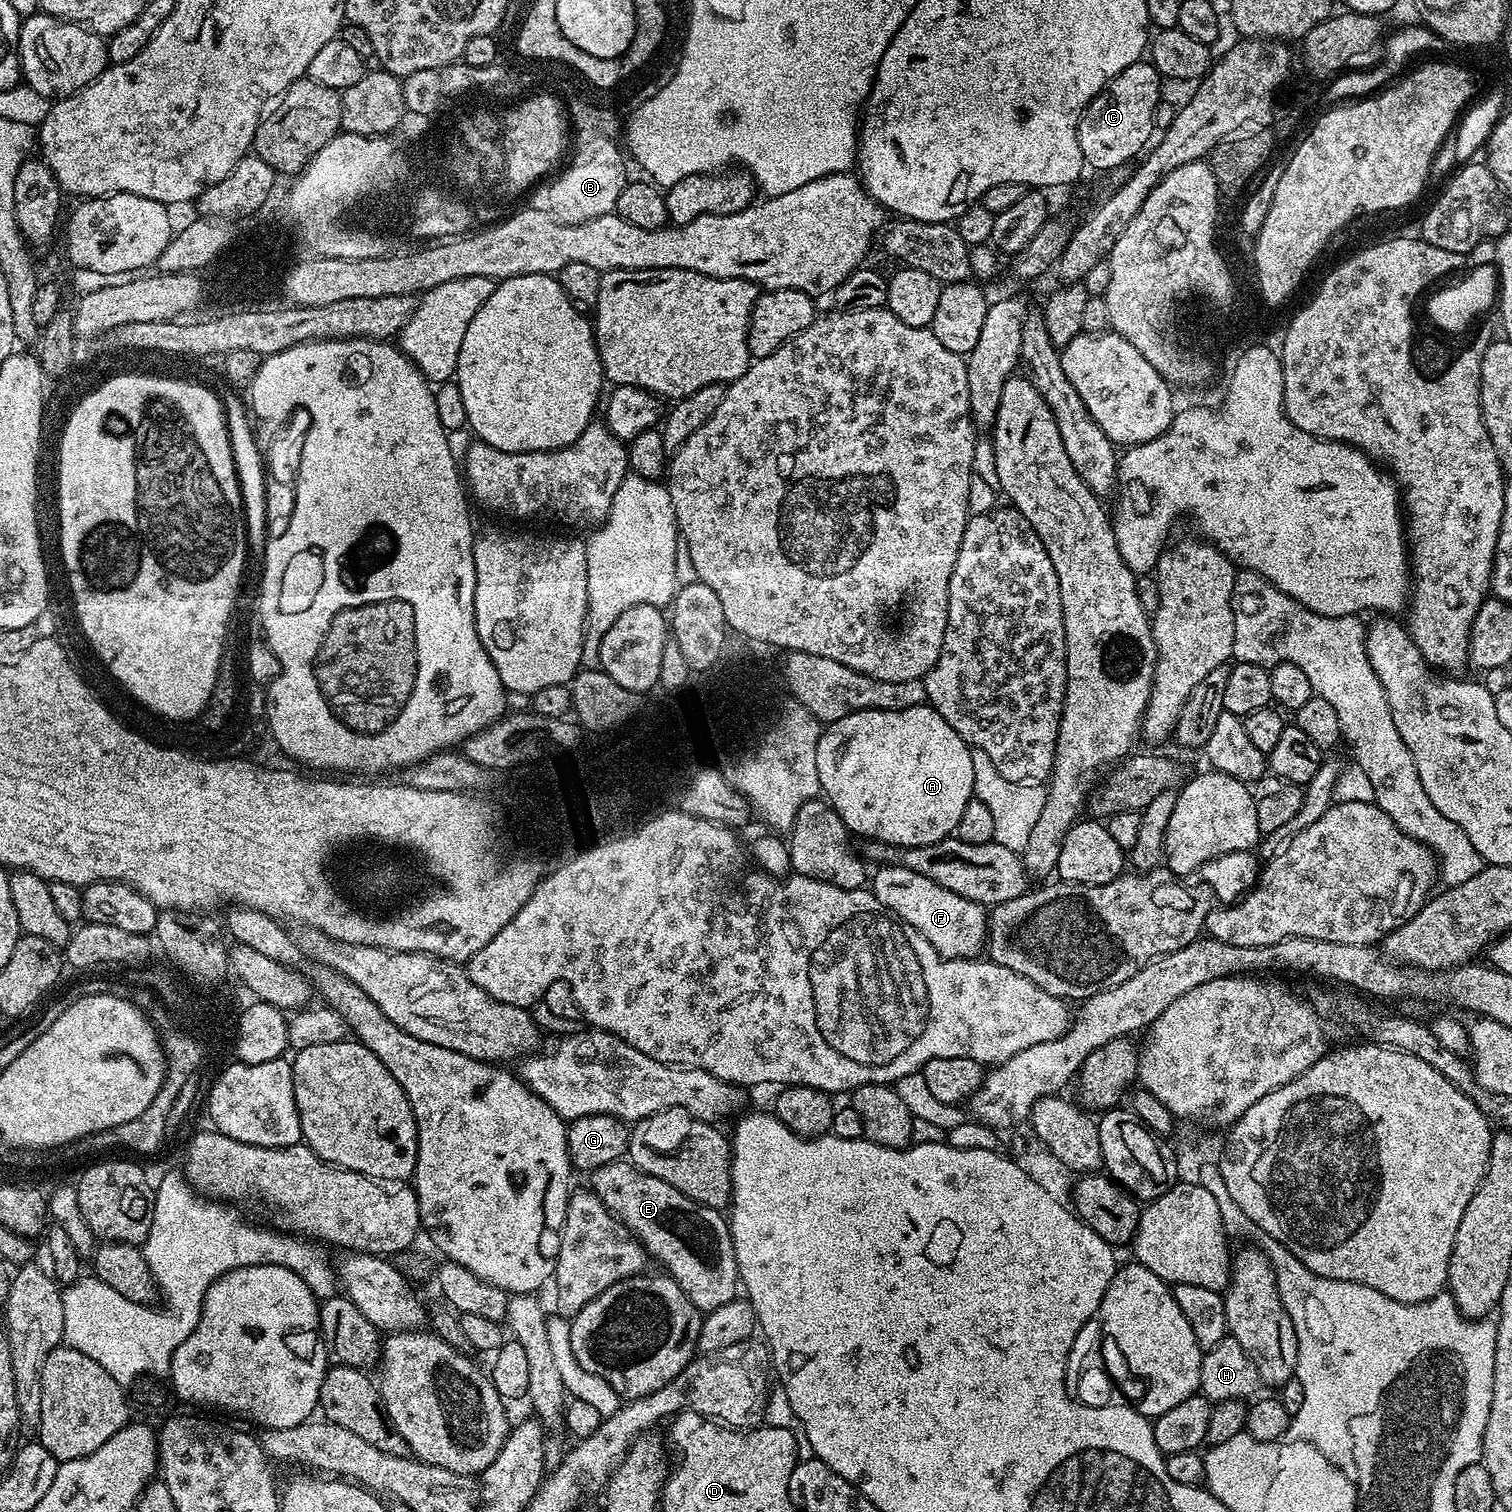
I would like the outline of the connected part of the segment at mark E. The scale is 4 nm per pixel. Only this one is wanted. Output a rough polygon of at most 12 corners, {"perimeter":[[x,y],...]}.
{"perimeter":[[627,1159],[591,1191],[701,1314],[737,1299],[725,1213]]}

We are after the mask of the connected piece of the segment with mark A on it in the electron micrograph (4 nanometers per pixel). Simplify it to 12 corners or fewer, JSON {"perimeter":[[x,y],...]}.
{"perimeter":[[927,703],[820,733],[821,793],[849,833],[951,837],[972,748]]}

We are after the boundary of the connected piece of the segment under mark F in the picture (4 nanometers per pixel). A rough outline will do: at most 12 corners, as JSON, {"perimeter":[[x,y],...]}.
{"perimeter":[[903,866],[870,891],[946,960],[974,960],[988,912]]}

